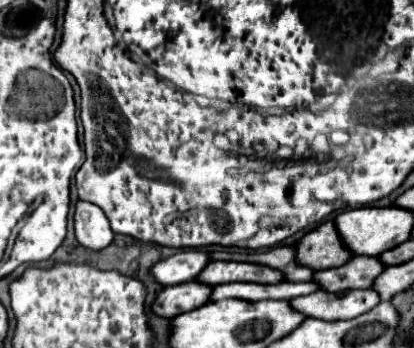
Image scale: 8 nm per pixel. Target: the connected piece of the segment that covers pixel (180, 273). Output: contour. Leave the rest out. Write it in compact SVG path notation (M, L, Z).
M198 249L178 251L176 255L158 261L152 267L152 275L164 287L186 283L186 281L192 281L192 277L196 277L208 265L208 261L210 259L206 251L198 251Z

